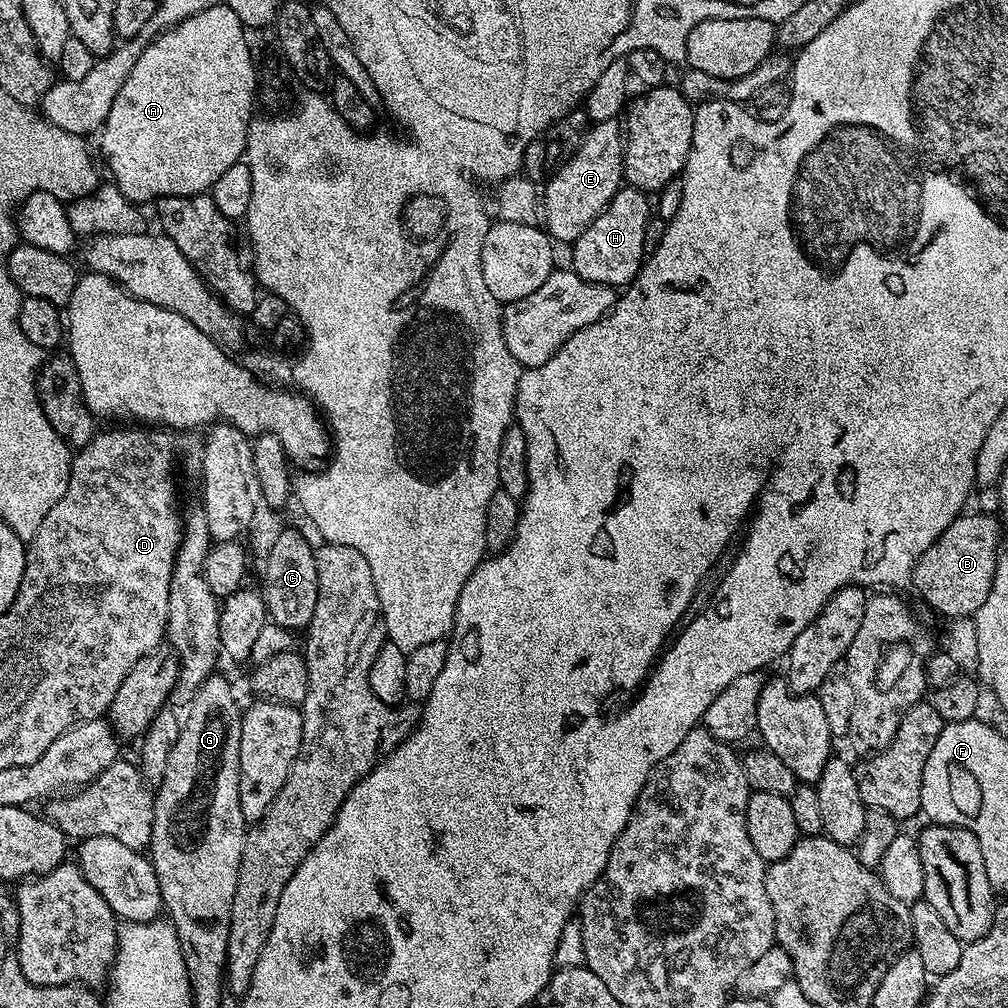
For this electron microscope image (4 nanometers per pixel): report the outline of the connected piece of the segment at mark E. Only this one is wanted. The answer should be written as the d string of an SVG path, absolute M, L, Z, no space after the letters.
M598 121L590 128L584 141L577 146L576 153L553 171L542 188L543 227L553 241L561 240L565 246L576 243L576 239L603 214L616 191L625 183L626 132L621 121Z

